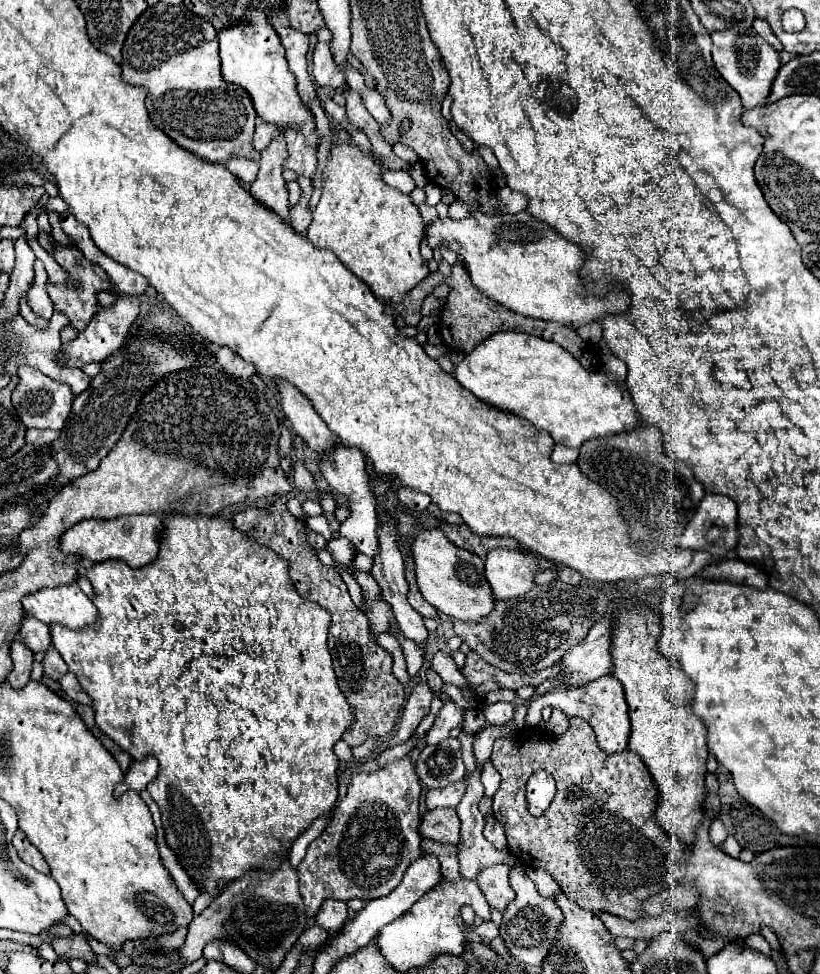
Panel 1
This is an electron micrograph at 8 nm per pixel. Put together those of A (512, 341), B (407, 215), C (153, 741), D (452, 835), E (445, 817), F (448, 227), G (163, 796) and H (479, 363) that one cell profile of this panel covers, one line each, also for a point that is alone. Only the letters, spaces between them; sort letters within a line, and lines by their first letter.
A H
B
C G
D E
F

